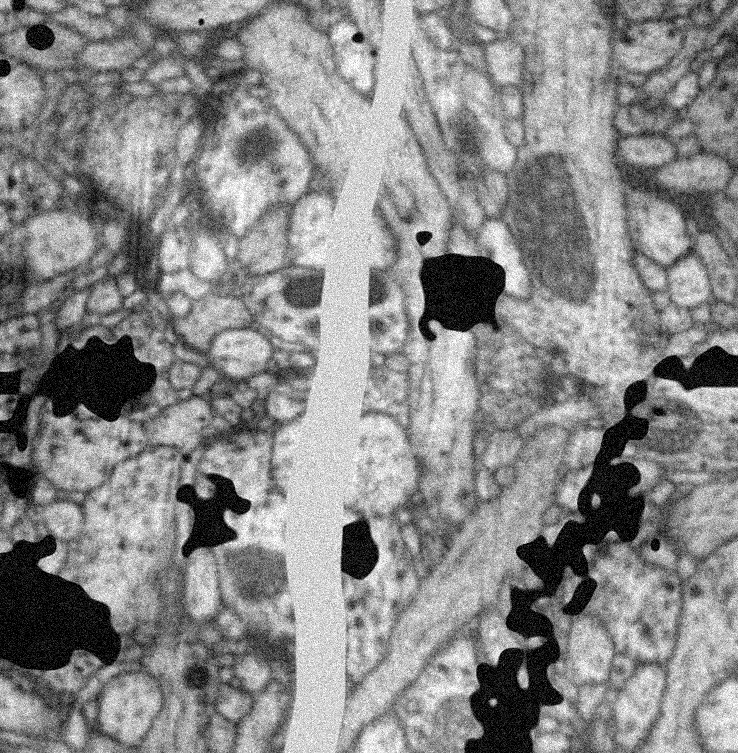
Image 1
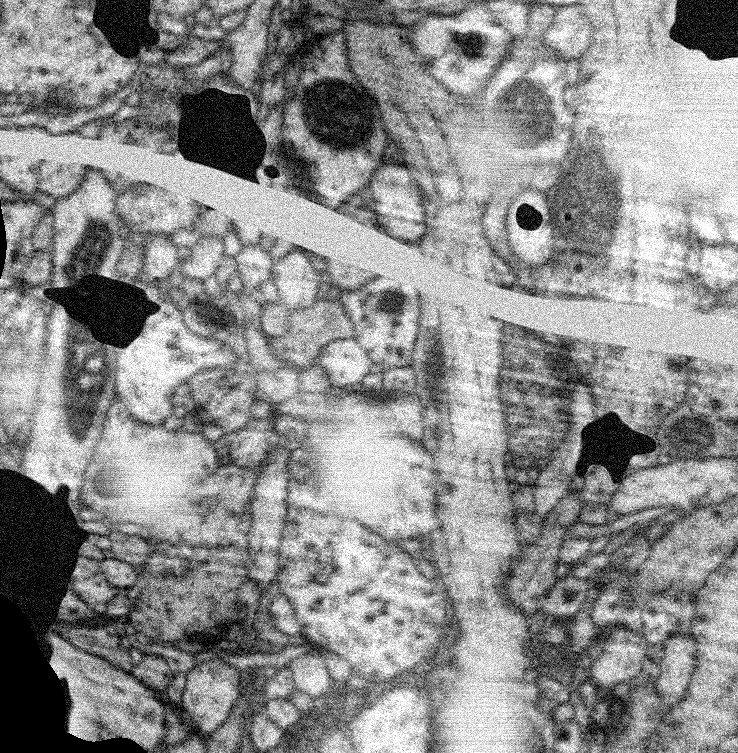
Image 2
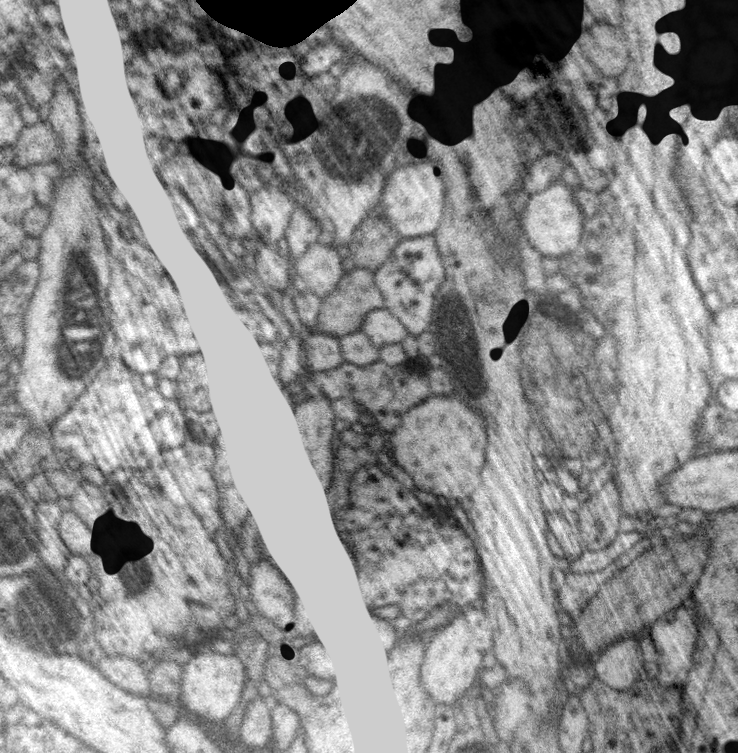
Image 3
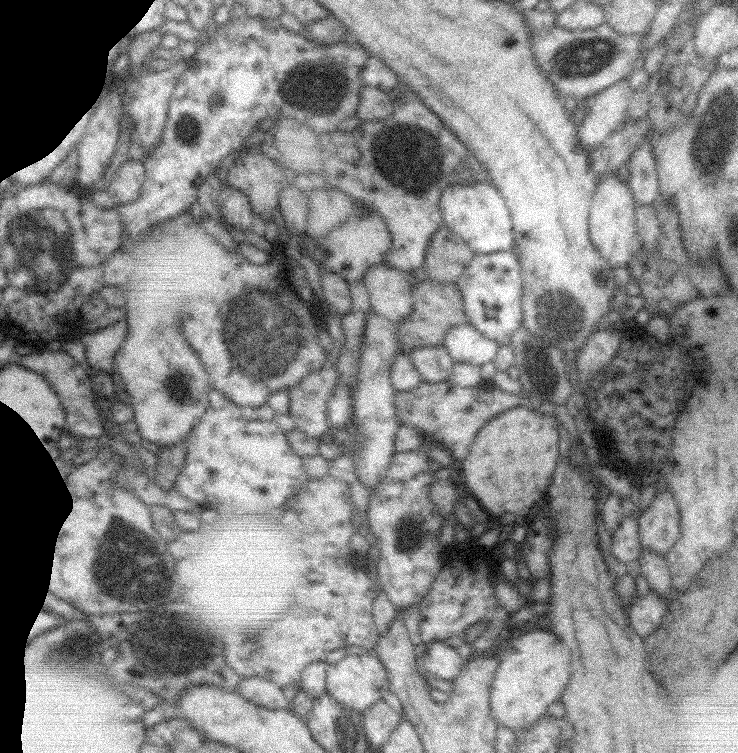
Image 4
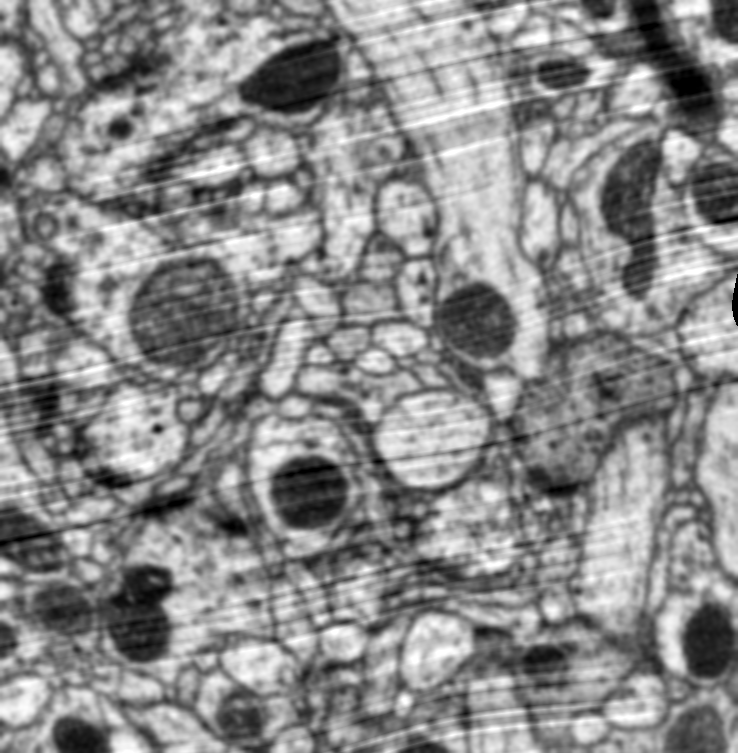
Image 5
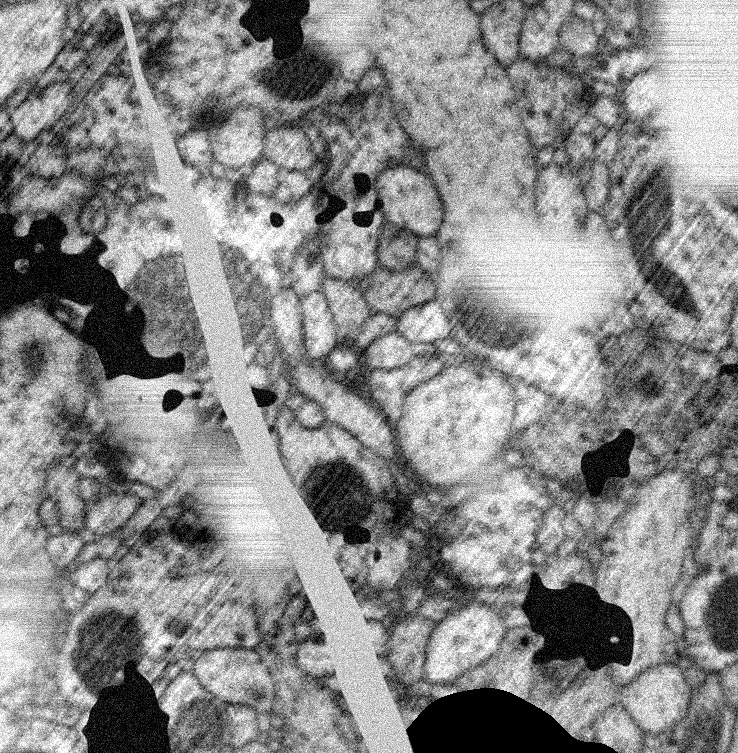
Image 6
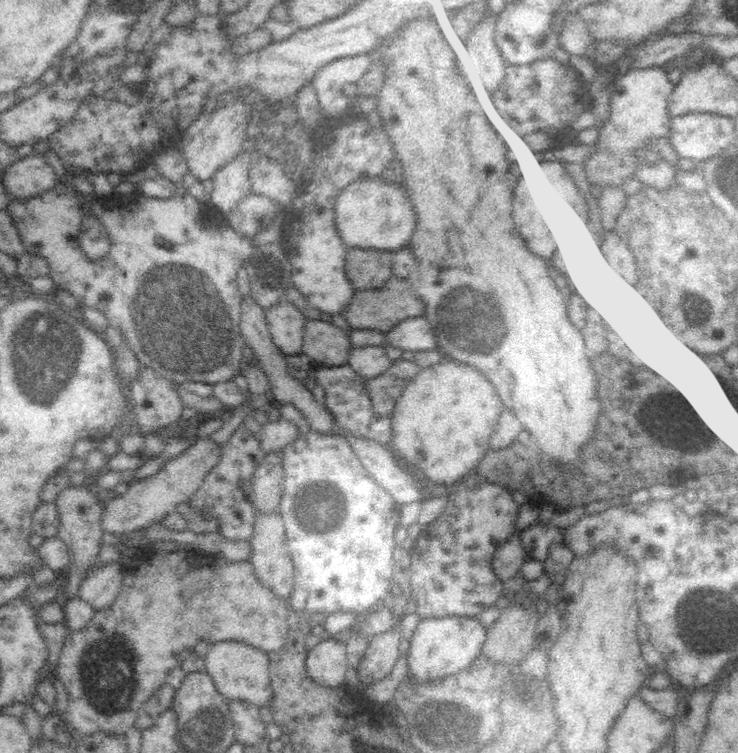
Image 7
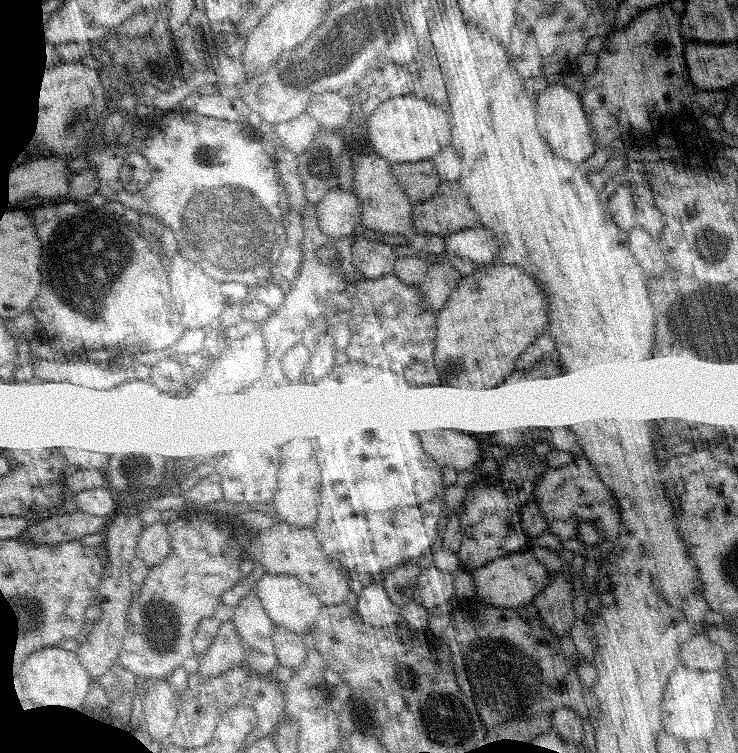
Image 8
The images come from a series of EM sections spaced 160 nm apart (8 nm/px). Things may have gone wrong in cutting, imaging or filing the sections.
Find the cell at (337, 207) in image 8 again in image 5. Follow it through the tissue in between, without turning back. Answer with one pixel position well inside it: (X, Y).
(295, 337)

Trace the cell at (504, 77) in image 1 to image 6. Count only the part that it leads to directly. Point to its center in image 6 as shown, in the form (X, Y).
(577, 36)

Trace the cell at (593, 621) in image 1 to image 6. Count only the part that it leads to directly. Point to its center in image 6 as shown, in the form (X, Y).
(659, 698)

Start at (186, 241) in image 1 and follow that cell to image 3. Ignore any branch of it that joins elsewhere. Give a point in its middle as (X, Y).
(273, 270)

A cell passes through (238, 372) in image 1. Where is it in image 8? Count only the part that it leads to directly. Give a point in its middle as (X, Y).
(478, 245)

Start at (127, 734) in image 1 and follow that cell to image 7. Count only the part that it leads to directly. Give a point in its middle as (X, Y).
(241, 672)

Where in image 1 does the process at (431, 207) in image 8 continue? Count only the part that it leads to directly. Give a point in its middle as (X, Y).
(214, 313)

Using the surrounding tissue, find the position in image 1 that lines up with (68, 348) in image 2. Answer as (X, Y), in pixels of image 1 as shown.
(13, 361)

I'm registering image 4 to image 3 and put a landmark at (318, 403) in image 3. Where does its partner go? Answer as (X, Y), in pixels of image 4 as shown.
(380, 436)

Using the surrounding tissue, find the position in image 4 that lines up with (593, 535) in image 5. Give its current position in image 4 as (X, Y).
(682, 525)

